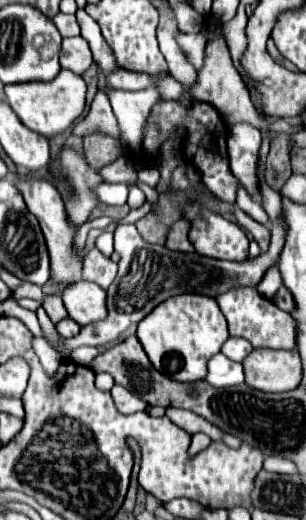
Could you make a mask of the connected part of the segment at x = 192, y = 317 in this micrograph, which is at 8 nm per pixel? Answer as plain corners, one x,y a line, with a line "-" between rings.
177,295
163,301
139,323
137,337
153,367
173,381
191,383
207,377
207,361
229,339
227,321
215,299
205,295

